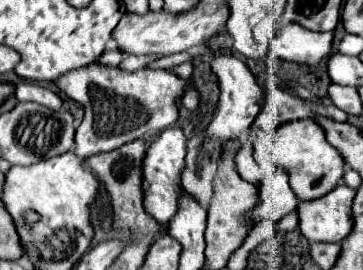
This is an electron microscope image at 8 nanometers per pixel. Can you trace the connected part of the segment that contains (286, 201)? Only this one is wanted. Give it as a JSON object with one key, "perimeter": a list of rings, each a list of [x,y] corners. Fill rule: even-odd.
{"perimeter":[[[277,169],[273,175],[261,179],[259,187],[259,205],[255,205],[251,211],[243,215],[243,221],[249,227],[255,227],[259,221],[277,223],[287,213],[297,209],[297,195],[289,187],[289,175],[287,169]]]}

